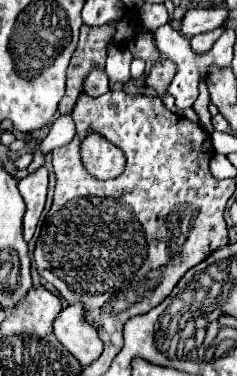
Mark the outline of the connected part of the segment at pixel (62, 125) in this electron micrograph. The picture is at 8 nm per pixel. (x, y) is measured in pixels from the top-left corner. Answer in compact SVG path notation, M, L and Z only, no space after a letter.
M68 115L56 117L54 123L52 123L52 127L50 127L50 131L48 131L48 135L46 135L46 139L42 141L40 149L34 151L34 161L32 161L32 165L30 165L28 169L20 171L16 179L22 179L22 177L26 177L28 173L32 173L32 171L36 171L38 167L42 167L46 153L50 153L52 149L62 147L62 145L66 145L66 143L72 141L72 131L74 131L74 127L72 127L72 117L68 117Z

